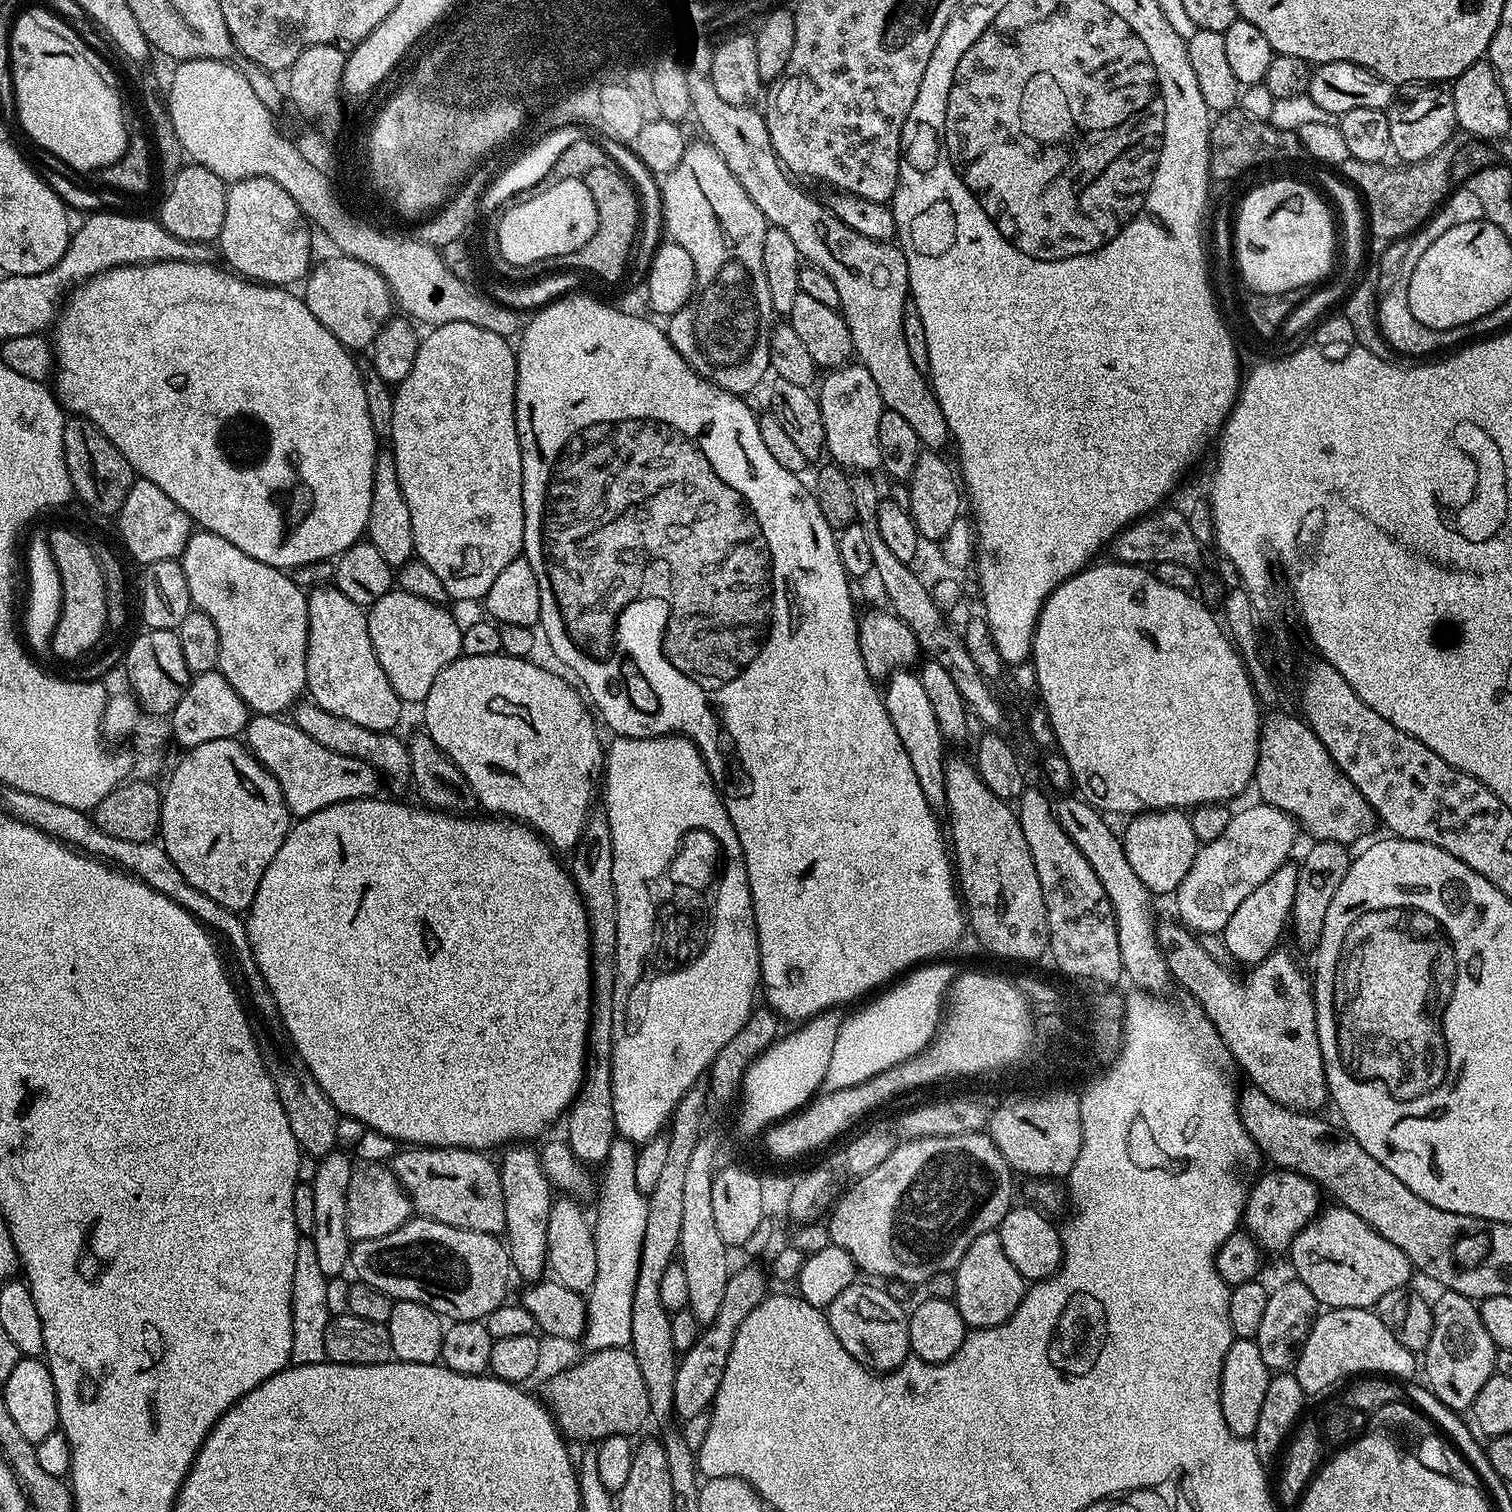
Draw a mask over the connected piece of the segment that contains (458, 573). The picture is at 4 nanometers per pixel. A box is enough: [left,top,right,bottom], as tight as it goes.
[390,322,524,601]

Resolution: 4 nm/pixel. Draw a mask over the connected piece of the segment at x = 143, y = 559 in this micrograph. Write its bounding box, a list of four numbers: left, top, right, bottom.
[118,479,194,566]

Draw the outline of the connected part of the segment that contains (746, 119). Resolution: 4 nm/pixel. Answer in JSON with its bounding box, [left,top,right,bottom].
[688,74,950,450]

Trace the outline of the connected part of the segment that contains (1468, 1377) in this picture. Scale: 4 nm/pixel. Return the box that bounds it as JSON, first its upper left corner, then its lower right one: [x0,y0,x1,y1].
[1422,1290,1496,1414]

